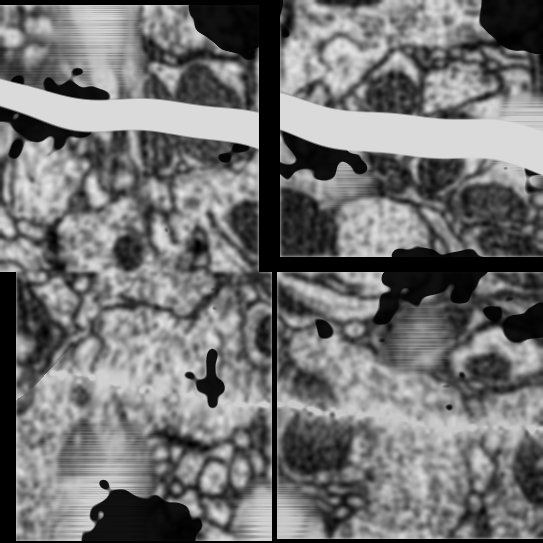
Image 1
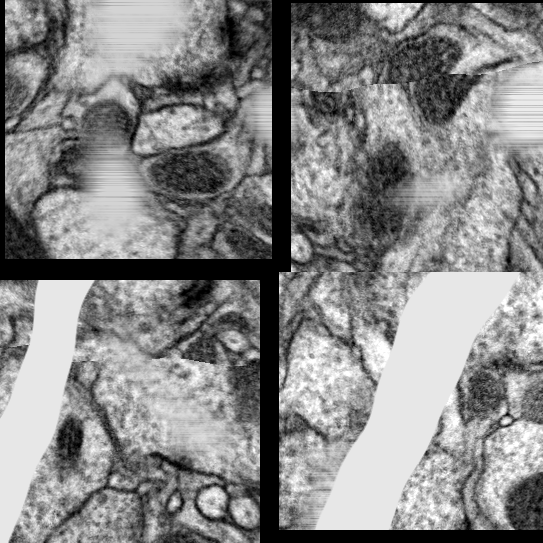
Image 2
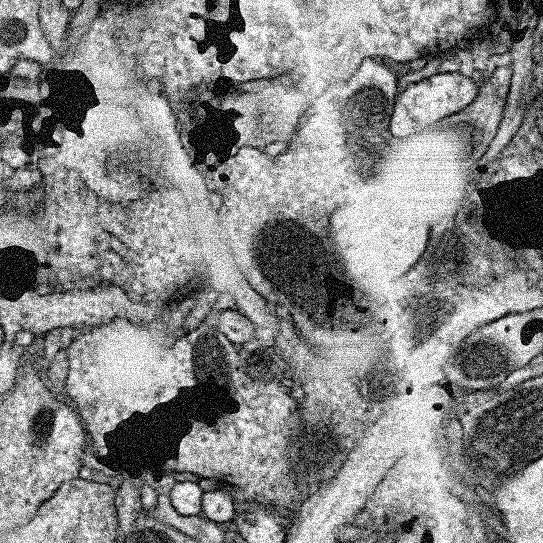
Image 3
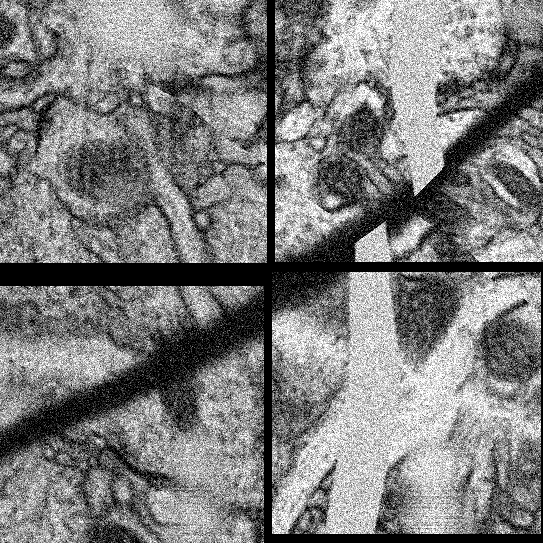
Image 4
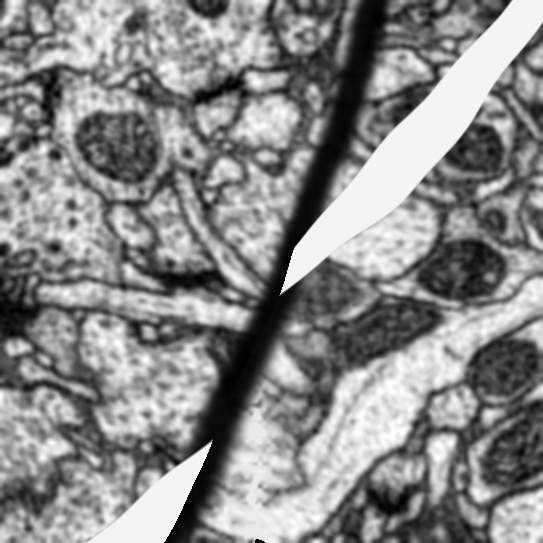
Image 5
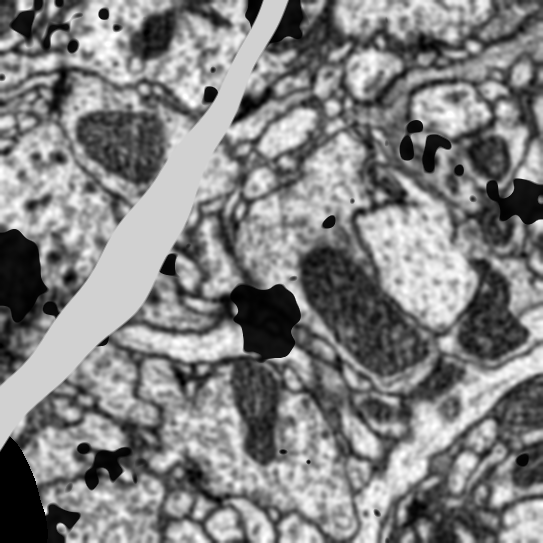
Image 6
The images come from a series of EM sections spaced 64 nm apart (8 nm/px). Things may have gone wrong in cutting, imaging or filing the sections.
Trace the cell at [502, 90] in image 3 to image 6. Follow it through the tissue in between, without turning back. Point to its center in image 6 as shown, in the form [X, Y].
[522, 74]

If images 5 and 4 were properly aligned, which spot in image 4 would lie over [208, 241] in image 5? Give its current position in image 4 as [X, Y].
[194, 293]

